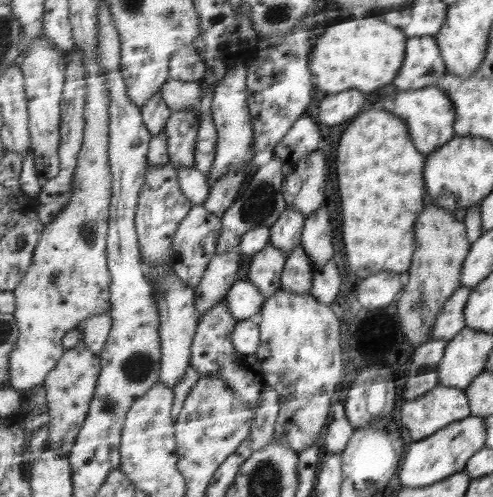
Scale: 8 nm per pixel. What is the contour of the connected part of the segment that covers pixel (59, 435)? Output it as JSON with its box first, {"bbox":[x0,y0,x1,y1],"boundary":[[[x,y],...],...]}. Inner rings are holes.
{"bbox":[42,314,112,453],"boundary":[[[98,314],[98,316],[92,316],[92,319],[86,320],[83,324],[83,340],[75,348],[65,352],[58,366],[52,370],[44,384],[42,384],[48,392],[50,402],[50,429],[52,429],[52,432],[49,442],[52,451],[69,453],[72,447],[75,446],[79,432],[83,430],[83,424],[87,420],[90,400],[94,396],[96,381],[102,368],[100,354],[106,347],[112,323],[109,314]]]}

